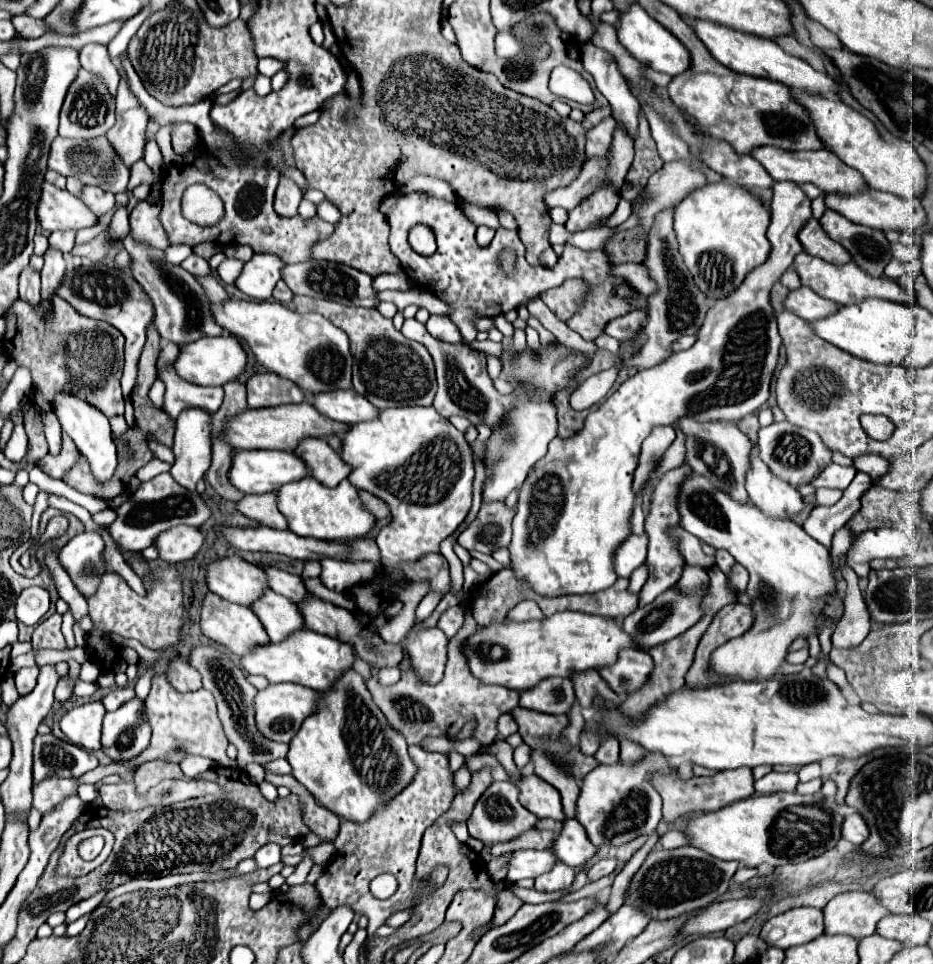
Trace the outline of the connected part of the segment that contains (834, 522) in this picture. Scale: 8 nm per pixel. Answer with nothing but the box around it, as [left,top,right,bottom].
[803,472,871,548]

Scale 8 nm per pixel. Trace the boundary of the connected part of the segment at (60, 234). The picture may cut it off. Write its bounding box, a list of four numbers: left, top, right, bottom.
[49,230,77,252]

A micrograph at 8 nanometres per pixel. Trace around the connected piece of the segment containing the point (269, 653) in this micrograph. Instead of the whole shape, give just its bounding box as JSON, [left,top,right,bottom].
[239,628,353,690]

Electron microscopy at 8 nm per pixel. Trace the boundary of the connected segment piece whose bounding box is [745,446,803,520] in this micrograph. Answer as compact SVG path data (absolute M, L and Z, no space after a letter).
M751 448L749 470L747 470L745 488L749 500L765 514L775 518L791 518L799 508L803 508L803 498L789 482L777 478L767 464L759 458L759 448Z

